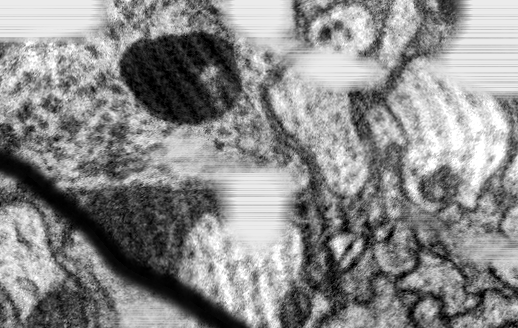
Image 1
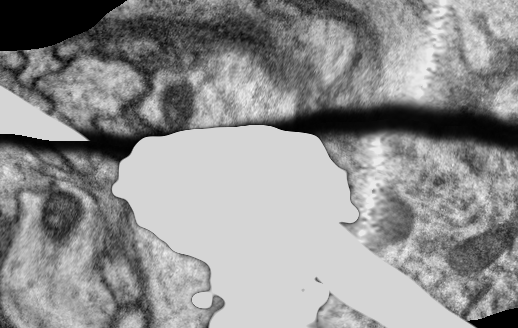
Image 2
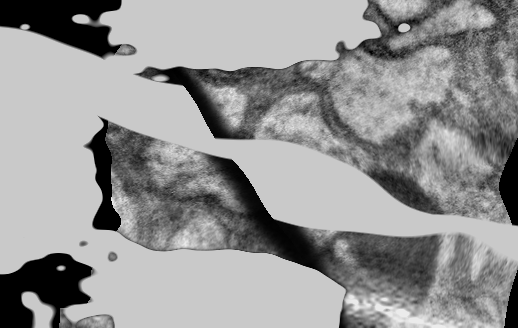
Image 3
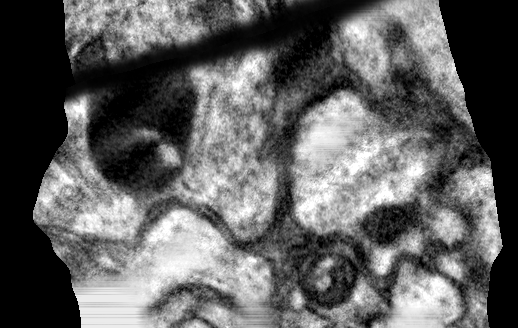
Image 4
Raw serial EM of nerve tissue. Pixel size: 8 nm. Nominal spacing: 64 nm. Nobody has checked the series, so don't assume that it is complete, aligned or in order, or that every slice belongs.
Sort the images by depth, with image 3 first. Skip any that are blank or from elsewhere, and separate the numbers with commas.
3, 4, 1, 2

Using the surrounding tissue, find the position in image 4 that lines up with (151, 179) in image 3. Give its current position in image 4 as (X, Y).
(429, 118)

